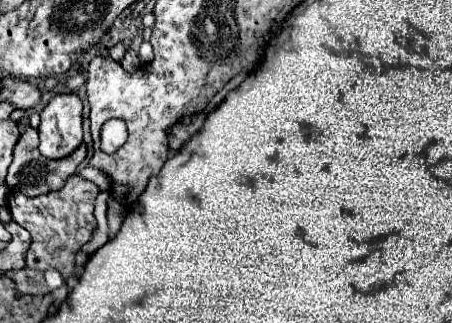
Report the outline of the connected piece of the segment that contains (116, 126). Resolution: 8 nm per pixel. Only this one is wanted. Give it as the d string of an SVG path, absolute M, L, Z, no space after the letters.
M110 119L102 127L102 151L112 155L116 153L128 139L126 123L122 119Z

